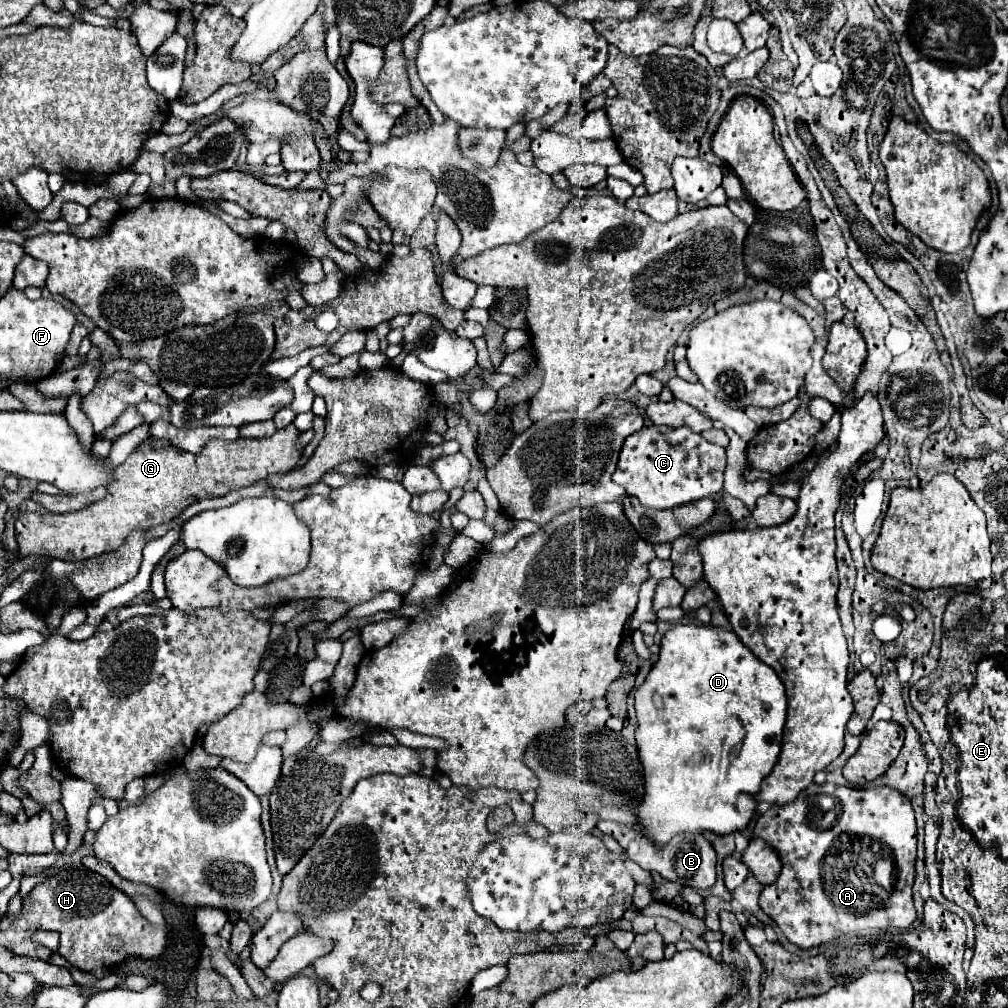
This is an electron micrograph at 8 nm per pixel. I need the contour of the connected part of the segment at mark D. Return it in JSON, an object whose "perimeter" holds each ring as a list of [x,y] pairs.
{"perimeter":[[[676,624],[662,636],[658,662],[646,676],[644,684],[638,686],[638,690],[636,690],[636,716],[638,716],[636,744],[638,744],[640,762],[644,762],[644,778],[646,778],[644,802],[636,810],[632,810],[632,814],[636,816],[636,824],[650,838],[654,838],[658,846],[664,846],[672,836],[676,836],[680,832],[686,832],[686,834],[704,834],[704,832],[730,834],[730,832],[738,832],[738,830],[746,828],[758,808],[754,794],[760,790],[760,782],[768,776],[768,772],[772,770],[772,766],[776,764],[776,758],[780,754],[782,730],[784,730],[784,722],[786,722],[786,694],[784,694],[784,686],[782,686],[780,678],[776,678],[776,672],[770,666],[766,666],[764,662],[760,662],[760,658],[756,658],[752,654],[752,650],[748,650],[732,630],[726,630],[720,626],[702,626],[702,624]]]}

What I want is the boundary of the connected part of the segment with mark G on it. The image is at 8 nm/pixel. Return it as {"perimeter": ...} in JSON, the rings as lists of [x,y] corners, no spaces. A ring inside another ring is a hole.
{"perimeter":[[[288,424],[282,430],[276,430],[274,436],[270,438],[238,438],[234,442],[226,440],[212,440],[208,442],[198,454],[184,452],[180,448],[174,448],[172,444],[158,440],[158,438],[146,438],[114,472],[114,480],[108,486],[108,496],[104,500],[98,500],[78,512],[66,512],[66,514],[36,514],[36,512],[24,512],[16,520],[16,540],[18,540],[18,556],[30,556],[30,554],[46,554],[50,558],[60,558],[68,562],[78,562],[86,560],[92,556],[98,556],[102,552],[112,552],[118,550],[124,540],[130,536],[134,530],[146,530],[156,524],[168,522],[176,518],[186,506],[204,500],[204,498],[218,498],[226,496],[232,490],[252,486],[260,480],[264,480],[268,474],[274,472],[288,472],[294,470],[300,456],[302,448],[298,446],[298,436],[300,430],[296,430],[294,424]]]}

